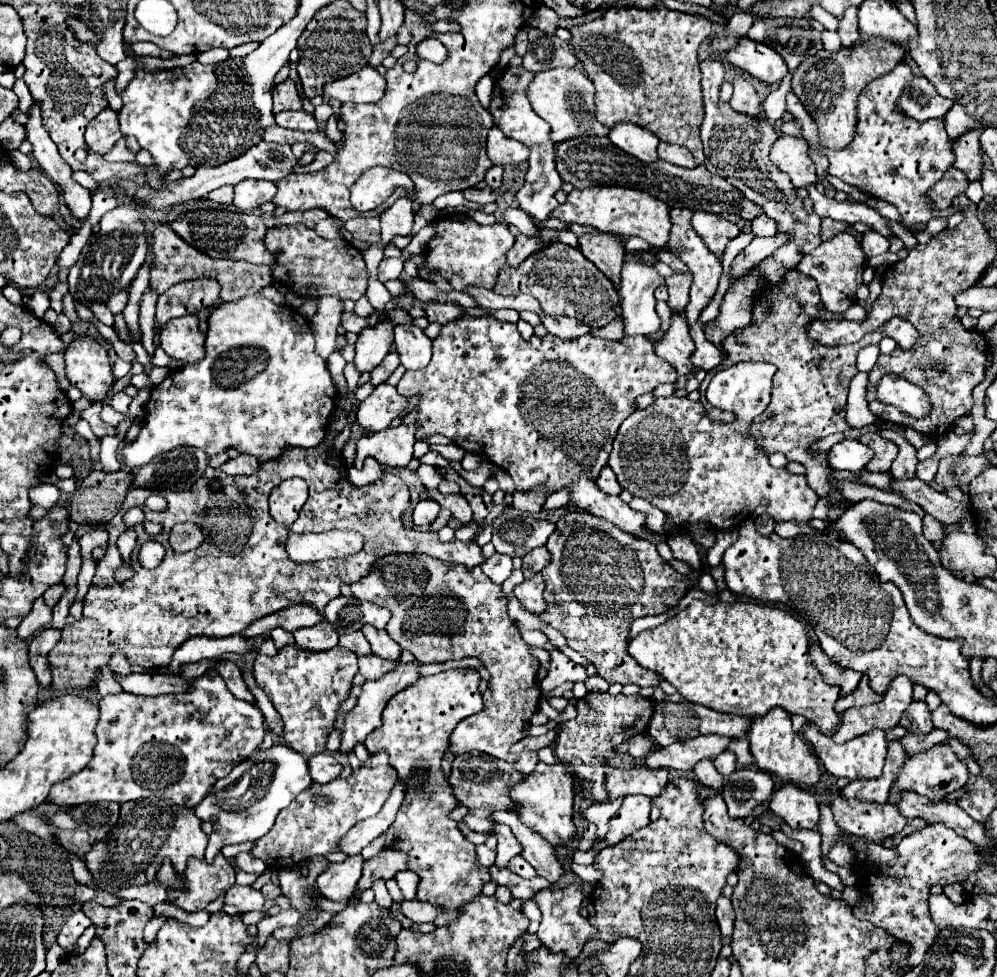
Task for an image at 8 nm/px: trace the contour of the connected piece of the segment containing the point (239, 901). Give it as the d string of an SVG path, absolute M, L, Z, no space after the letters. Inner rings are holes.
M231 886L225 894L225 904L233 904L239 908L241 914L251 912L251 910L263 910L263 894L259 890L255 890L253 886Z

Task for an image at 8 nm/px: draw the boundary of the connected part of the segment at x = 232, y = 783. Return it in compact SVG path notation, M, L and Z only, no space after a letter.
M275 744L267 750L259 750L253 758L233 768L233 772L217 780L205 800L201 800L193 808L199 820L211 820L213 824L213 834L209 836L205 858L213 860L217 852L227 844L259 840L261 836L265 836L271 830L277 814L311 784L313 778L309 774L305 756L285 744Z

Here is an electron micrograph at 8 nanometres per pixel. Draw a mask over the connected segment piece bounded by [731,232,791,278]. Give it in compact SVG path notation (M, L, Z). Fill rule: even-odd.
M777 232L775 236L769 236L769 238L753 238L753 242L741 254L737 254L737 258L733 260L731 276L739 278L743 272L747 272L751 266L759 264L763 258L773 254L777 248L781 248L789 240L791 240L789 232Z

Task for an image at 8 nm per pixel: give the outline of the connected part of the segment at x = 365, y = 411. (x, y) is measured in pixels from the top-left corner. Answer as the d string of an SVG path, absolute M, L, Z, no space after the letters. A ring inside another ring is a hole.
M379 384L373 394L361 402L357 410L357 422L371 432L385 430L395 418L407 410L405 396L395 392L391 384Z

